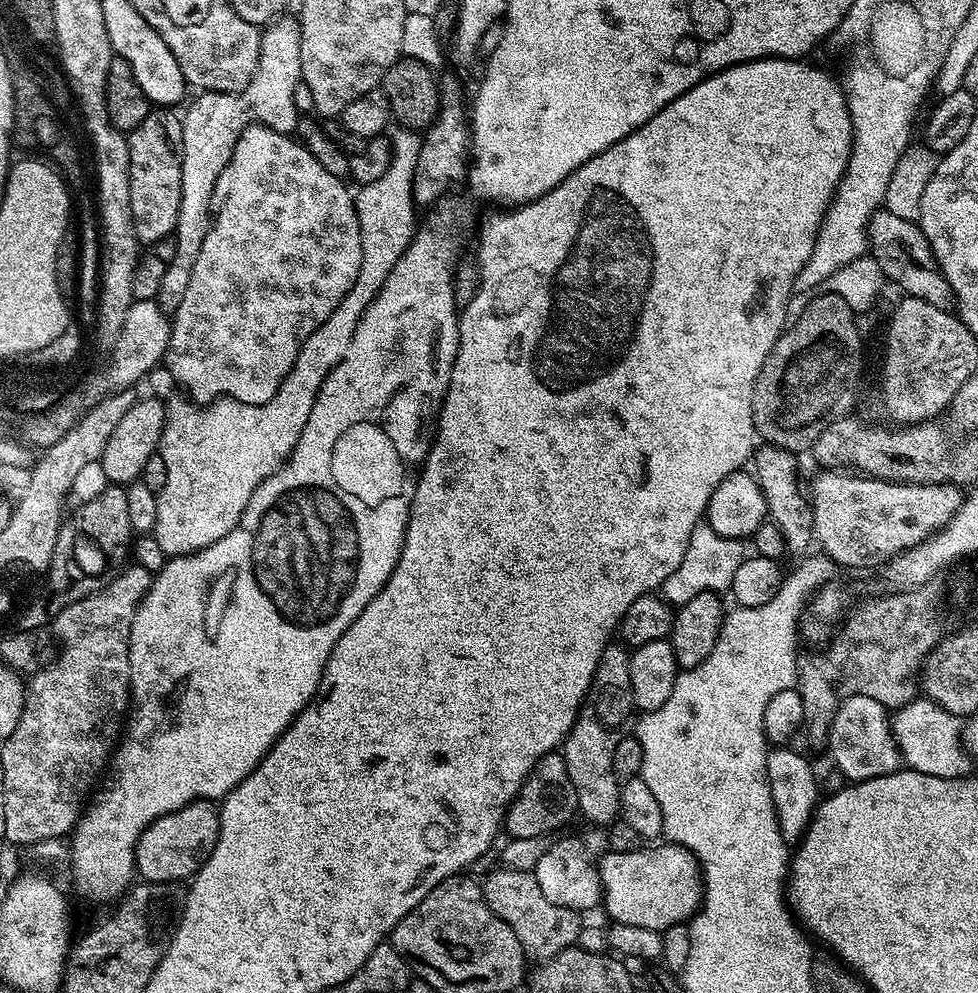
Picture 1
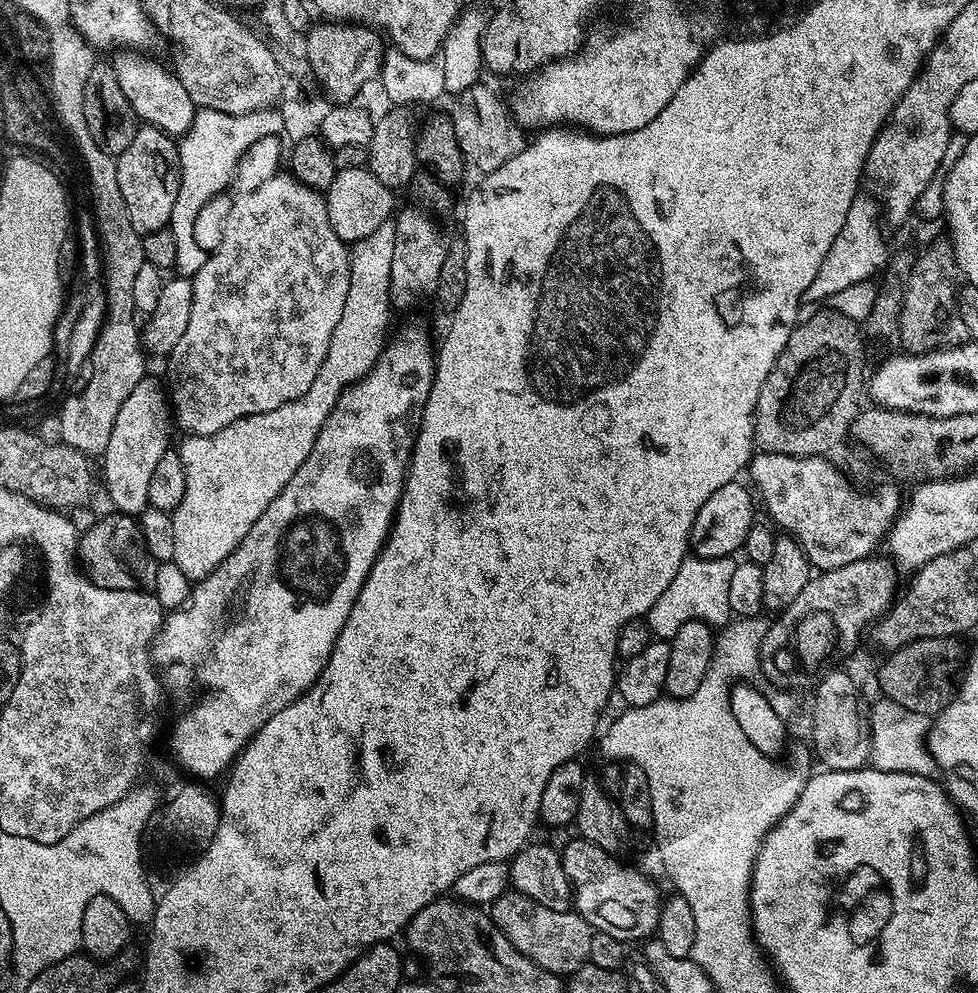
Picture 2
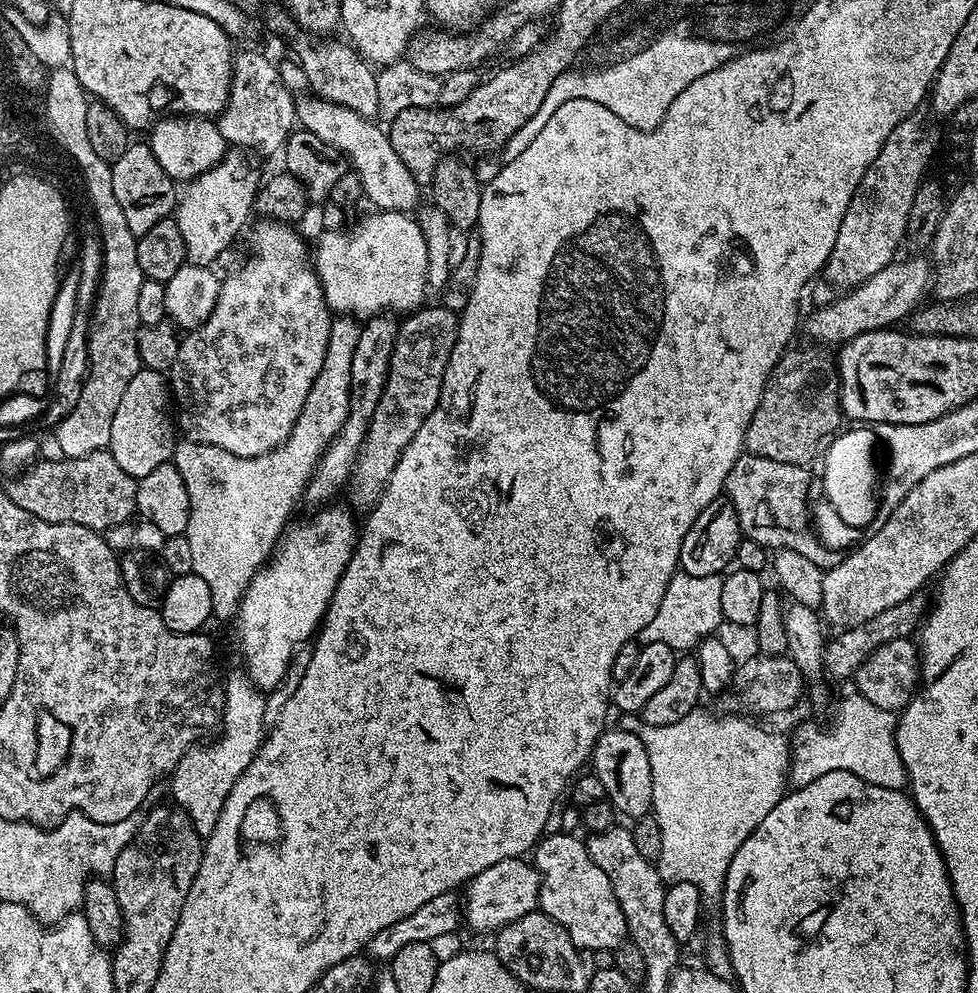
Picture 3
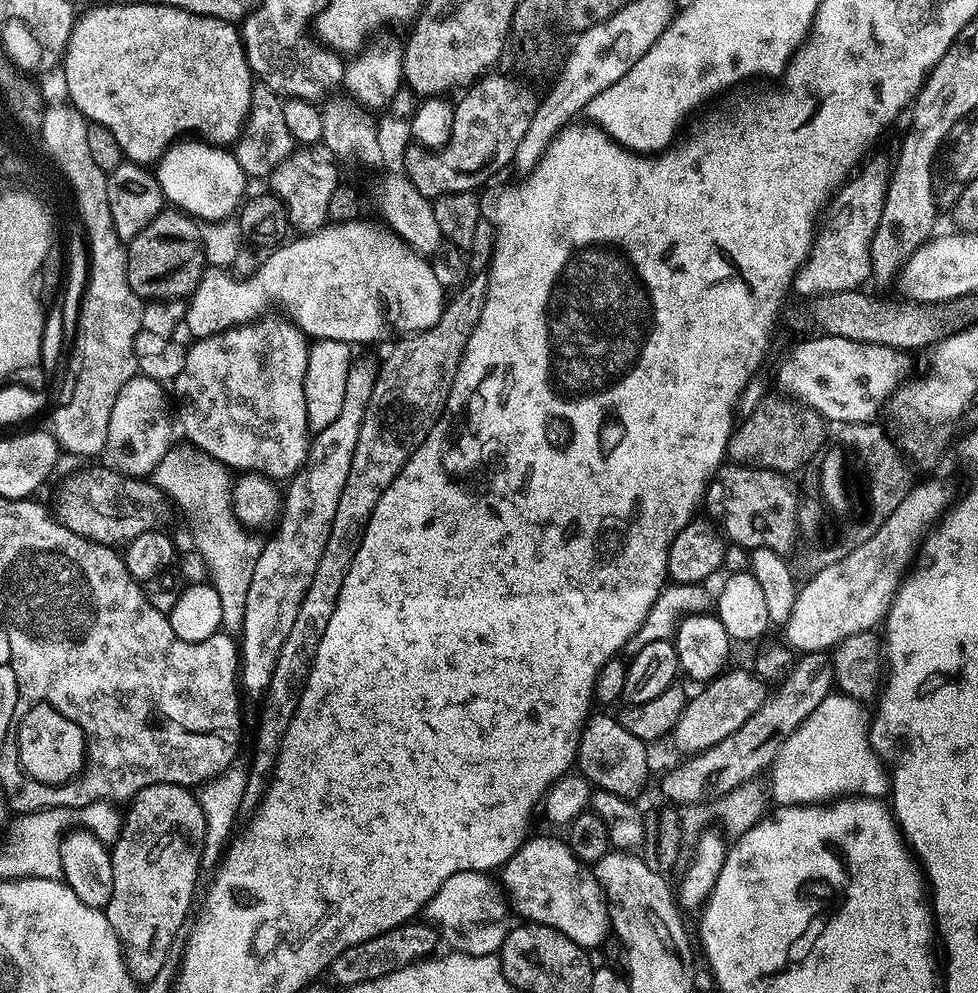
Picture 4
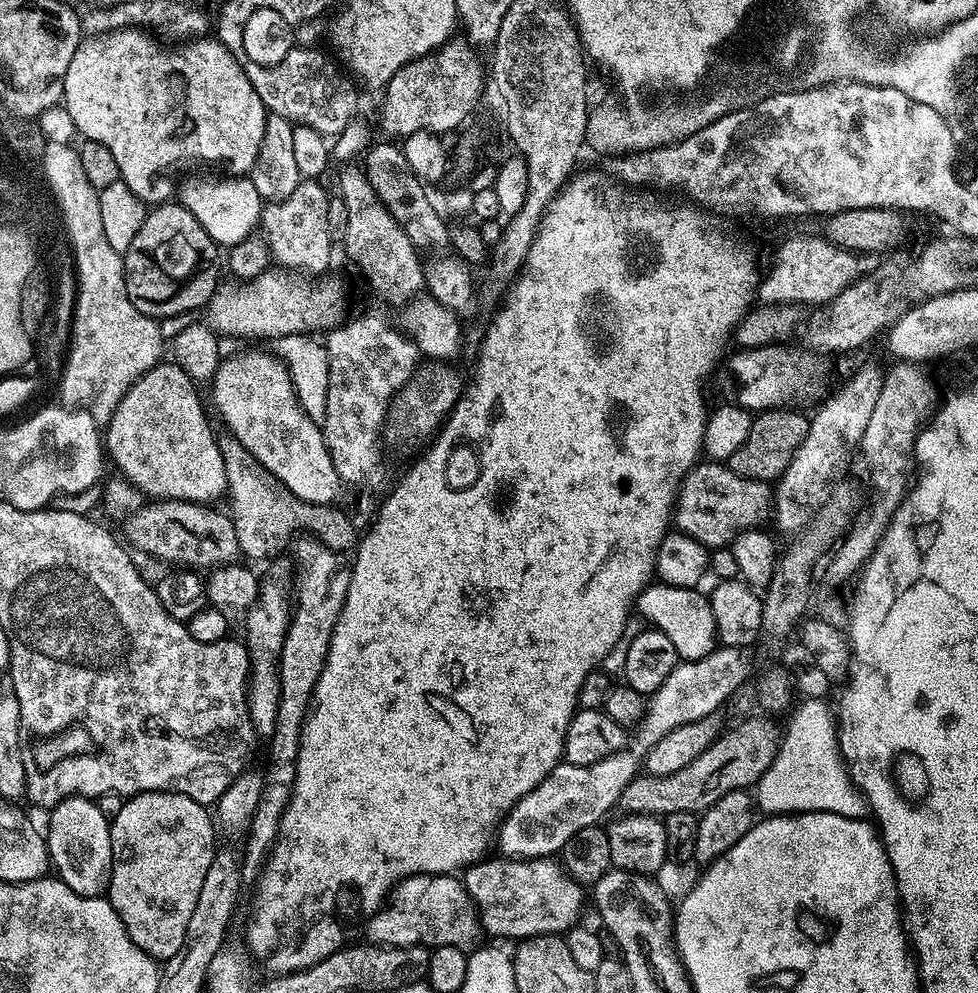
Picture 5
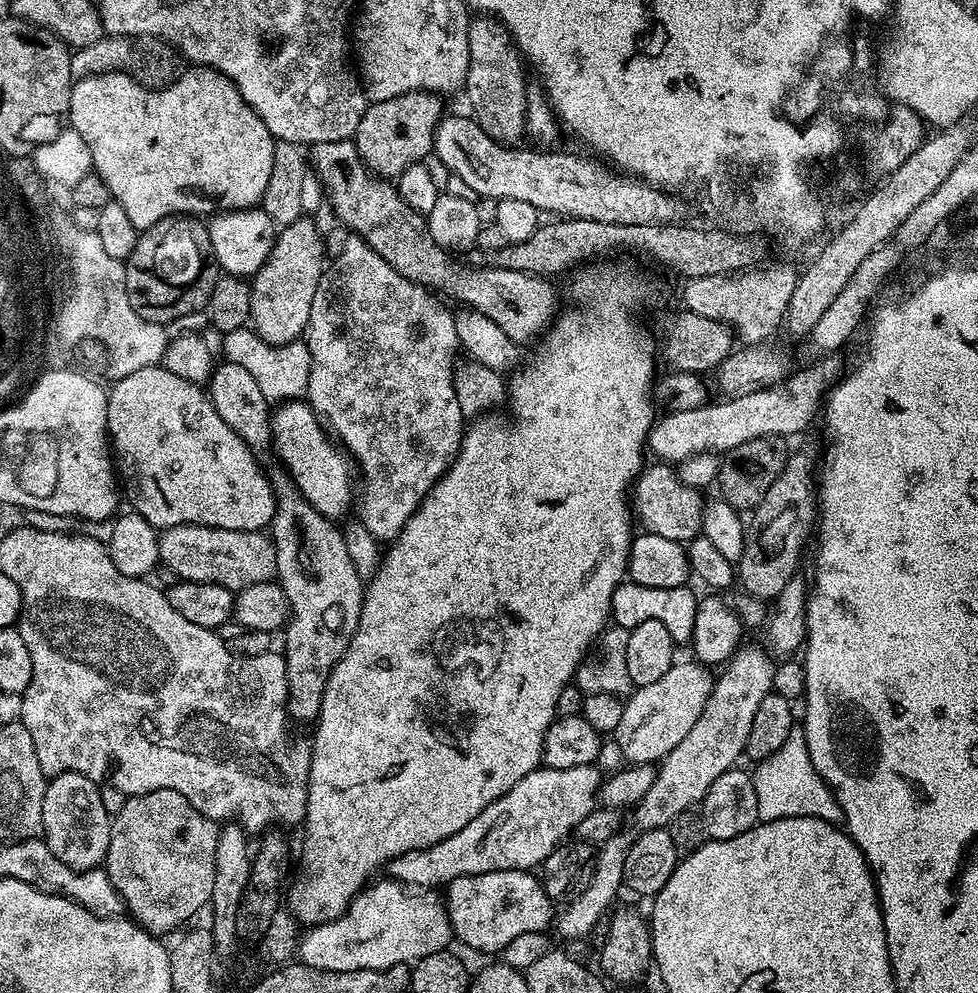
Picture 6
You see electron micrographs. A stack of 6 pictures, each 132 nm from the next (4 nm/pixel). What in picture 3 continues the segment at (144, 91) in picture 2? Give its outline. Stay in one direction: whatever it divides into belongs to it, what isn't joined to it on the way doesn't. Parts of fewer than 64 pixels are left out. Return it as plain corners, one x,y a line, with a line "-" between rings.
172,114
167,118
157,119
148,134
148,147
151,148
154,158
158,158
158,166
166,170
173,182
187,182
210,170
230,148
228,141
222,138
219,123
215,119
202,116

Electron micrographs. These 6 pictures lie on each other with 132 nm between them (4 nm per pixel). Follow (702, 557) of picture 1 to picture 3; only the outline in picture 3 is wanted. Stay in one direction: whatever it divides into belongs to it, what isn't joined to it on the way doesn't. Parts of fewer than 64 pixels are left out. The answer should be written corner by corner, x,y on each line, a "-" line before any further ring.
677,572
672,576
658,612
651,619
650,625
643,628
637,636
642,645
650,642
665,643
677,652
691,651
701,639
713,635
720,624
723,625
722,614
722,578
714,575
688,575

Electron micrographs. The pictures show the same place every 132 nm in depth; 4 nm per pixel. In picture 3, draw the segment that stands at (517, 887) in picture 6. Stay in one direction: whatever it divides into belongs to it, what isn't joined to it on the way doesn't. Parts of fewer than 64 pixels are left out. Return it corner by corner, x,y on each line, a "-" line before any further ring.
564,832
548,834
537,843
534,855
534,866
540,872
539,911
561,924
578,947
601,954
629,939
626,918
622,906
618,906
618,898
614,898
610,878
588,857
588,846
583,839

